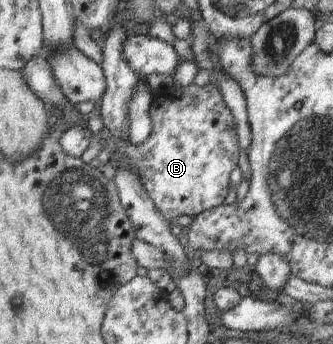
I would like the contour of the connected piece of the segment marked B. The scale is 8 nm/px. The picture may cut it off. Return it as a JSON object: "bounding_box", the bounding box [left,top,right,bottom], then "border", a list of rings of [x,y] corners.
{"bounding_box":[99,83,240,222],"border":[[[191,83],[181,88],[181,98],[154,96],[148,110],[152,129],[150,137],[142,145],[117,142],[107,127],[99,130],[100,150],[109,150],[110,163],[116,170],[128,163],[128,168],[138,176],[139,182],[147,191],[147,196],[154,202],[156,209],[167,222],[174,222],[176,217],[187,214],[195,218],[206,210],[223,205],[229,192],[229,176],[238,166],[240,146],[236,122],[231,110],[222,99],[220,90],[213,83],[199,86]]]}

